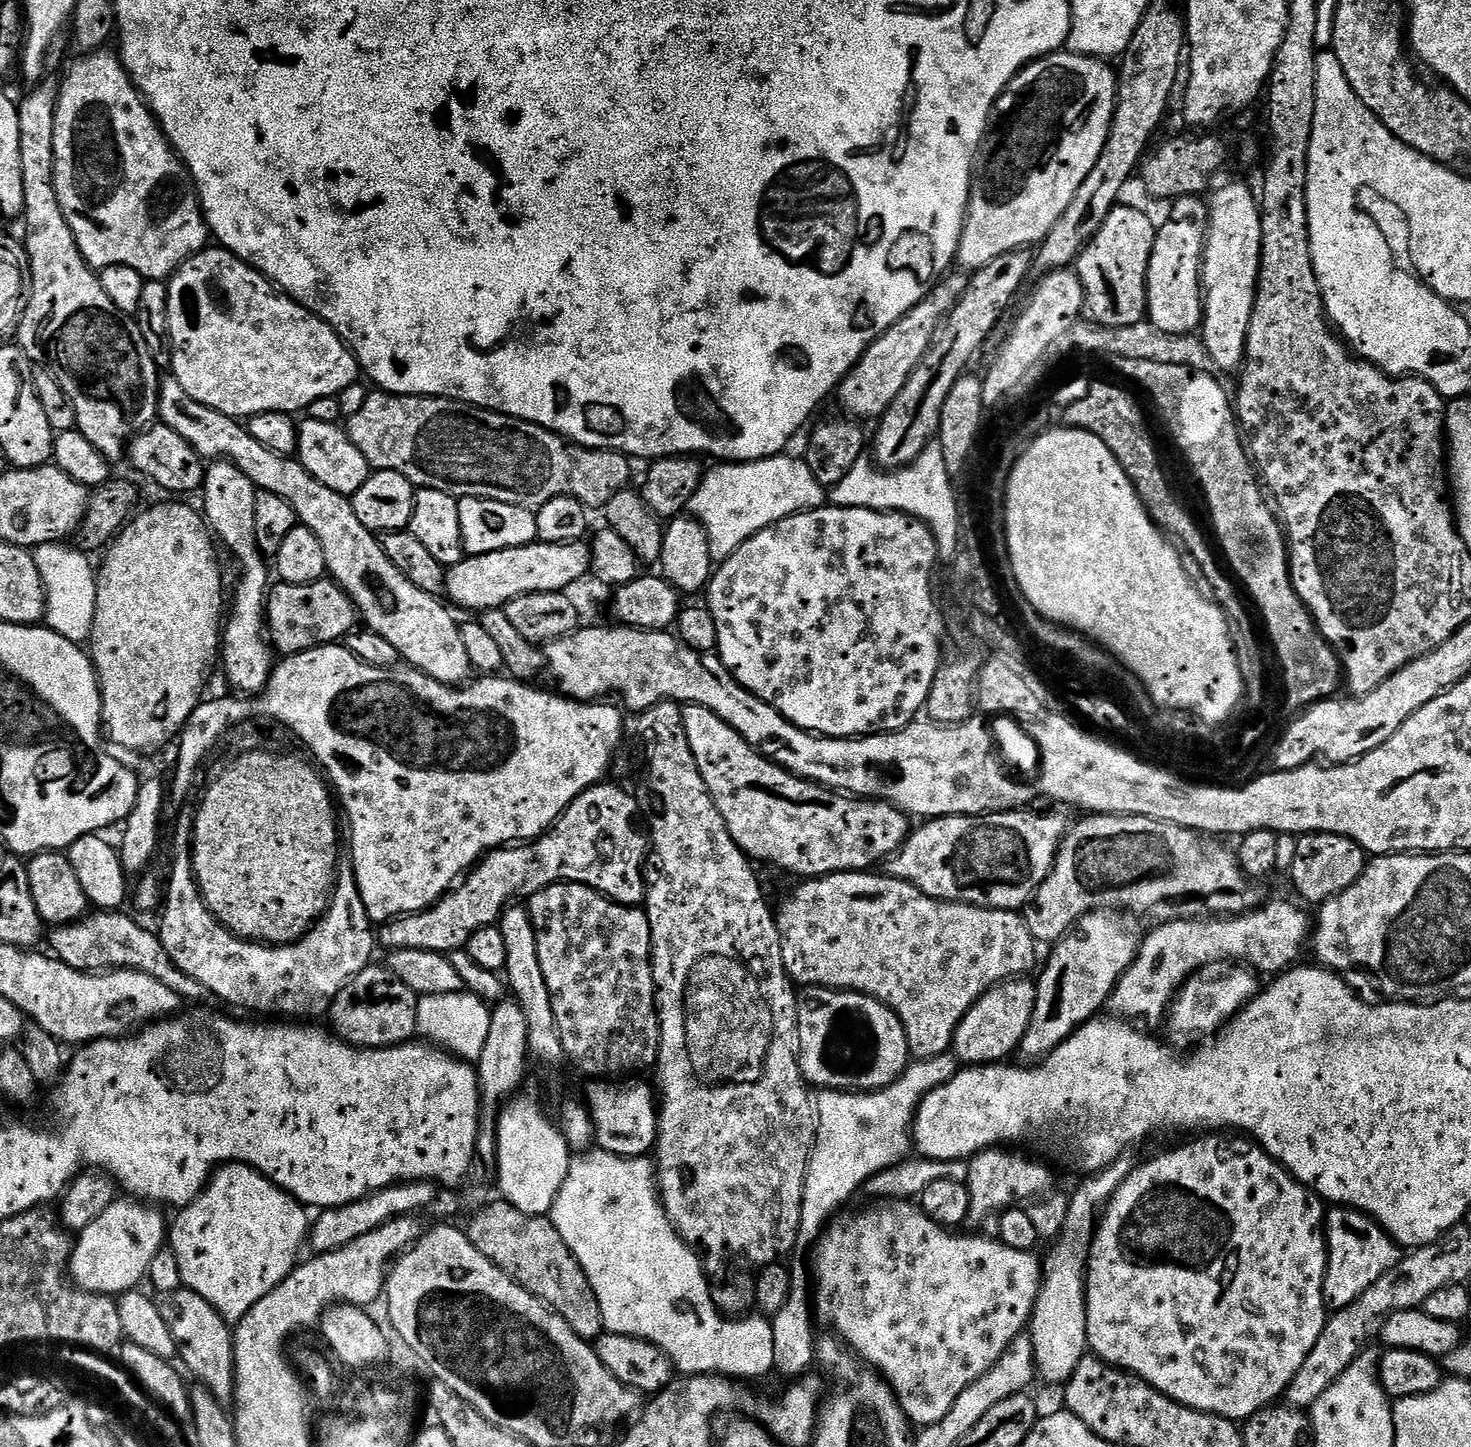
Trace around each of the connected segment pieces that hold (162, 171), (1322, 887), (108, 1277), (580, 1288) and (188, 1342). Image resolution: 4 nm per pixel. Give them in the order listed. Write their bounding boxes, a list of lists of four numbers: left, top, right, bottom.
[[54,50,210,281],[1292,832,1366,906],[70,1198,166,1297],[466,1198,605,1342],[158,1287,236,1401]]

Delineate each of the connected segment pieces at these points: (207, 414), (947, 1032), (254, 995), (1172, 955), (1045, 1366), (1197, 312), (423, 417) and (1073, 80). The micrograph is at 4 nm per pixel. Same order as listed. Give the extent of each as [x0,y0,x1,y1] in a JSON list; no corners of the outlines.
[[158,378,473,686],[775,870,1038,1061],[158,815,374,1018],[1106,900,1310,1024],[1030,1158,1130,1385],[1147,196,1208,336],[346,390,632,510],[956,50,1117,270]]

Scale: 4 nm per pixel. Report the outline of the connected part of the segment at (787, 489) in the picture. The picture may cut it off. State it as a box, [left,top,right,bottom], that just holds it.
[690,454,826,561]

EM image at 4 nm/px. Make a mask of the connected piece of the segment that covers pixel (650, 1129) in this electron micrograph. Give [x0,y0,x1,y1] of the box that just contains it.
[586,1078,660,1157]

